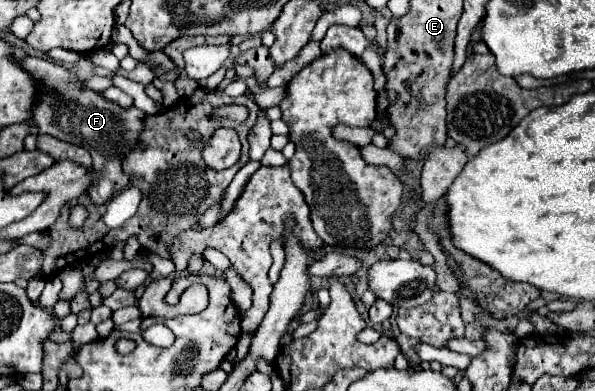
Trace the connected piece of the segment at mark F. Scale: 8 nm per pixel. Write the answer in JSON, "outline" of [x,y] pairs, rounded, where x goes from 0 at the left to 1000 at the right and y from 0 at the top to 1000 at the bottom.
{"outline":[[[44,146],[37,161],[47,187],[54,187],[61,202],[74,212],[71,248],[64,269],[57,274],[57,320],[64,340],[81,340],[101,361],[114,361],[134,376],[158,381],[158,468],[148,499],[155,504],[158,519],[178,519],[185,514],[198,488],[218,473],[218,448],[205,437],[205,407],[229,381],[235,335],[239,335],[239,309],[242,309],[242,284],[218,274],[205,279],[182,253],[175,253],[168,238],[158,233],[141,233],[131,192],[97,161],[64,151],[64,146]]]}

